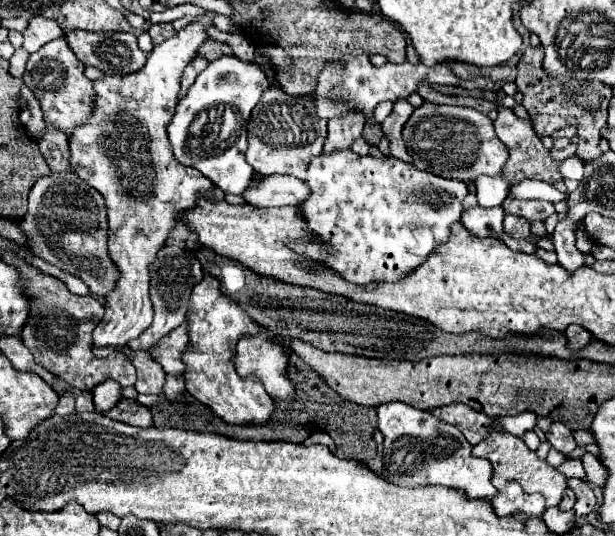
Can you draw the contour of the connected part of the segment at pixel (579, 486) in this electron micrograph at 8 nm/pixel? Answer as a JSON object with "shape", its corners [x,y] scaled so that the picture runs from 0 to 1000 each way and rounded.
{"shape":[[[928,892],[928,896],[922,896],[922,907],[925,907],[925,910],[935,918],[935,925],[938,925],[938,937],[935,937],[935,944],[932,944],[935,966],[948,966],[948,963],[961,959],[961,955],[967,951],[967,944],[971,944],[971,929],[967,929],[964,914],[958,910],[958,903],[948,899],[948,896]]]}

